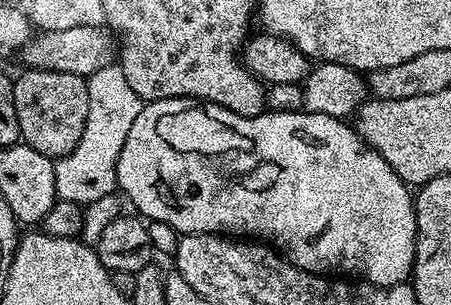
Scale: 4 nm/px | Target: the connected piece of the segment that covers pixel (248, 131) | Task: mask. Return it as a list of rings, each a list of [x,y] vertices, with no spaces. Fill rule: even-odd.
[[[170,96],[164,100],[144,103],[141,114],[129,129],[129,138],[121,146],[121,158],[117,158],[117,188],[127,195],[134,211],[140,217],[156,224],[173,226],[180,234],[222,234],[228,238],[250,238],[278,250],[283,259],[296,264],[301,270],[316,274],[342,274],[358,278],[378,288],[388,288],[404,283],[415,266],[415,202],[412,189],[396,174],[393,166],[377,154],[359,137],[358,132],[346,119],[338,120],[329,114],[302,112],[273,112],[265,110],[259,116],[242,116],[220,104],[209,104],[185,96]]]

